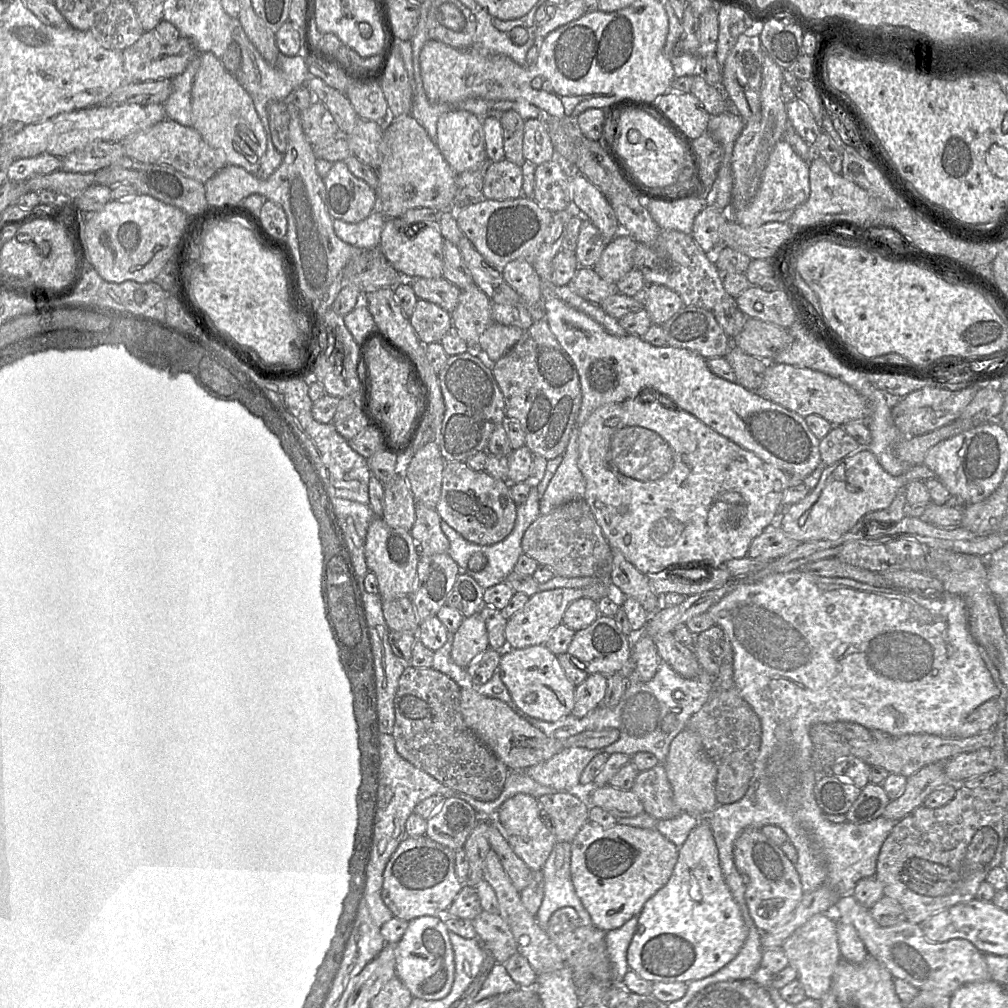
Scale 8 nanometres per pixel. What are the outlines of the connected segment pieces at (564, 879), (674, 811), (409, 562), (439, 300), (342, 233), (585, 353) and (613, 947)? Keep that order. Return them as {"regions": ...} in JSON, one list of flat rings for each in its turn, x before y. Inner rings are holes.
{"regions":[[[557,842,542,868,544,896,536,914,536,919,542,927,547,925,556,910,566,906,576,910,584,925,593,925,572,883,571,847,570,843]],[[661,763,649,770,639,772,631,792,642,803,644,813,657,821,671,819,682,813,674,803,673,790]],[[376,516,367,530,365,558,369,572,377,577,378,595,383,601,412,595,416,586,420,554,410,531,391,527,382,517]],[[445,278,408,279,418,299,437,304,449,313,458,304,461,290]],[[374,210,358,223,347,223,340,219,332,221,339,239,361,250,367,250,379,246,385,220,385,216,379,210]],[[572,209,553,213,546,236,530,257,540,278,542,309,560,346,573,360,580,378,582,402,563,460,540,499,541,515,574,499,584,499,585,481,578,467,579,428,600,406,627,399,655,398,692,414,720,435,747,449,790,477,805,478,819,465,819,439,808,428,805,418,763,398,744,386,723,379,707,366,701,355,672,346,657,347,635,335,614,336,586,314,558,298,546,298,545,286,552,286,552,260,562,249,562,241,573,214]],[[638,915,633,916,620,928,606,932,606,945,611,963,611,982,622,985,626,973,630,970,627,964,627,949,637,929]]]}

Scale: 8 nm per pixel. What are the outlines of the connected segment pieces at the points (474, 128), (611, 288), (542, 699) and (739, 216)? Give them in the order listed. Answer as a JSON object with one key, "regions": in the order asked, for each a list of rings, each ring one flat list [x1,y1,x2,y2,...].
{"regions":[[[466,110,442,114,436,126,436,145,458,175,477,168,486,158,483,119]],[[579,267,567,285,580,297,596,304,619,293,616,283,603,280,592,267]],[[545,645,502,651,499,672,514,703,525,714,545,722,556,722,571,714,575,705,575,686,568,680,558,658]],[[780,140,763,172,757,194,743,210,730,212,730,219,747,228,759,227,773,221,787,222,793,212,809,198,809,171,809,162,801,158,786,140]]]}

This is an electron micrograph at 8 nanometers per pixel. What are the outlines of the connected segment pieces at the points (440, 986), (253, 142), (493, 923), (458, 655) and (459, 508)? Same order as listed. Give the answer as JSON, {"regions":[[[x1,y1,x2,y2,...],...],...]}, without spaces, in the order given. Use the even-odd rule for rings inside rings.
{"regions":[[[443,915,423,916,408,922,408,927,395,946,396,975,413,998,440,1000,452,988,455,963,454,952]],[[204,52,198,55,200,66,191,90,192,127,210,146,225,153,228,165,239,166,255,174,266,153,267,141,253,100,213,53]],[[481,911,472,920,477,938,486,944,492,953,495,963,503,964,512,955,518,952,514,936,499,914]],[[476,613,465,617,456,630,451,648,451,659,456,665,467,668,489,648,485,622,480,613]],[[466,462,446,463,436,511,443,521,467,541,478,545,492,545,502,541,514,527,516,509,508,481,494,478,486,471,475,471]]]}

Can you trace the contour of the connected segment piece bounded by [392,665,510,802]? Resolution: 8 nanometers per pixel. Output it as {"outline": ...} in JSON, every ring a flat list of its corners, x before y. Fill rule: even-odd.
{"outline":[[407,666,399,679,394,700,392,735,396,749,416,768,454,791,484,802,494,801,502,793,510,770,465,724,460,691,451,678,433,667]]}

